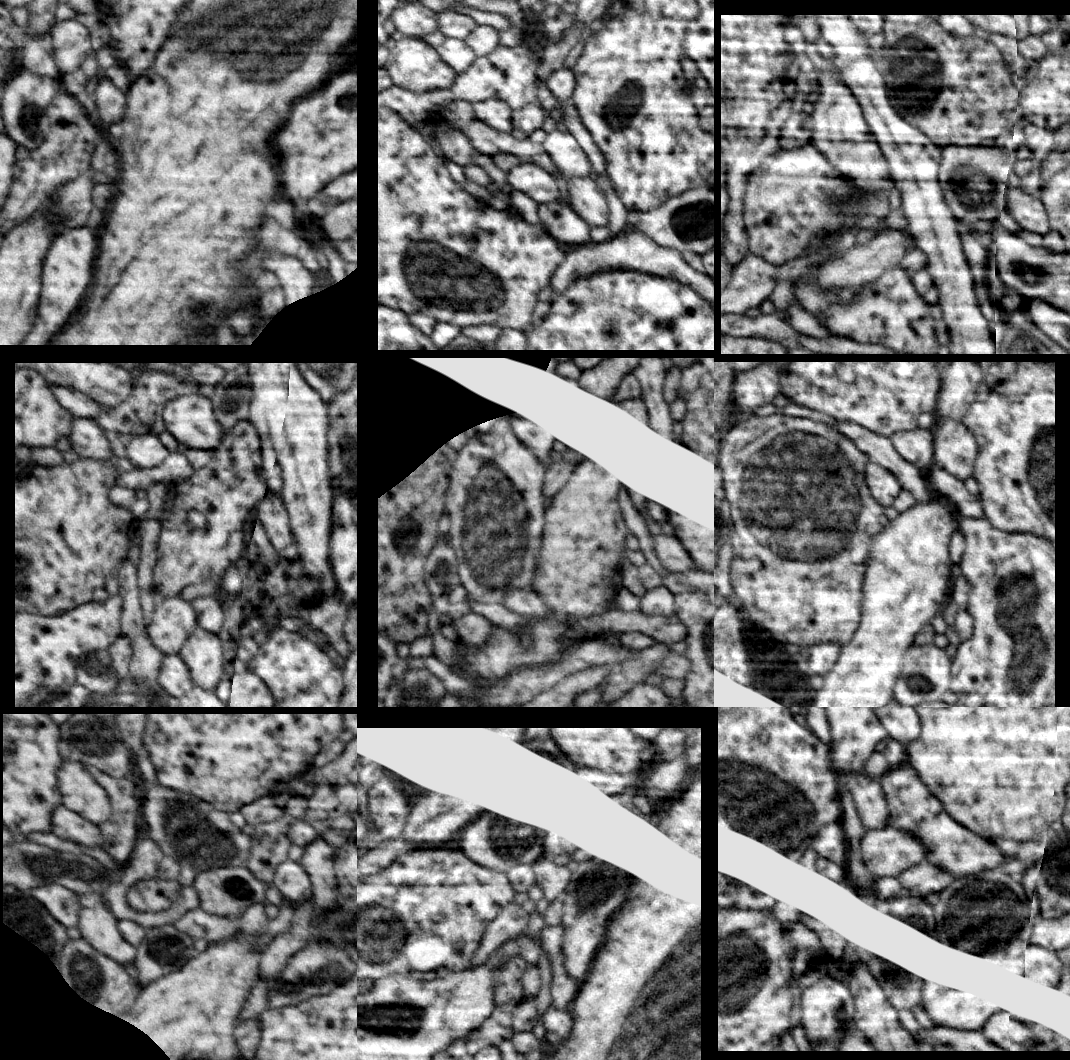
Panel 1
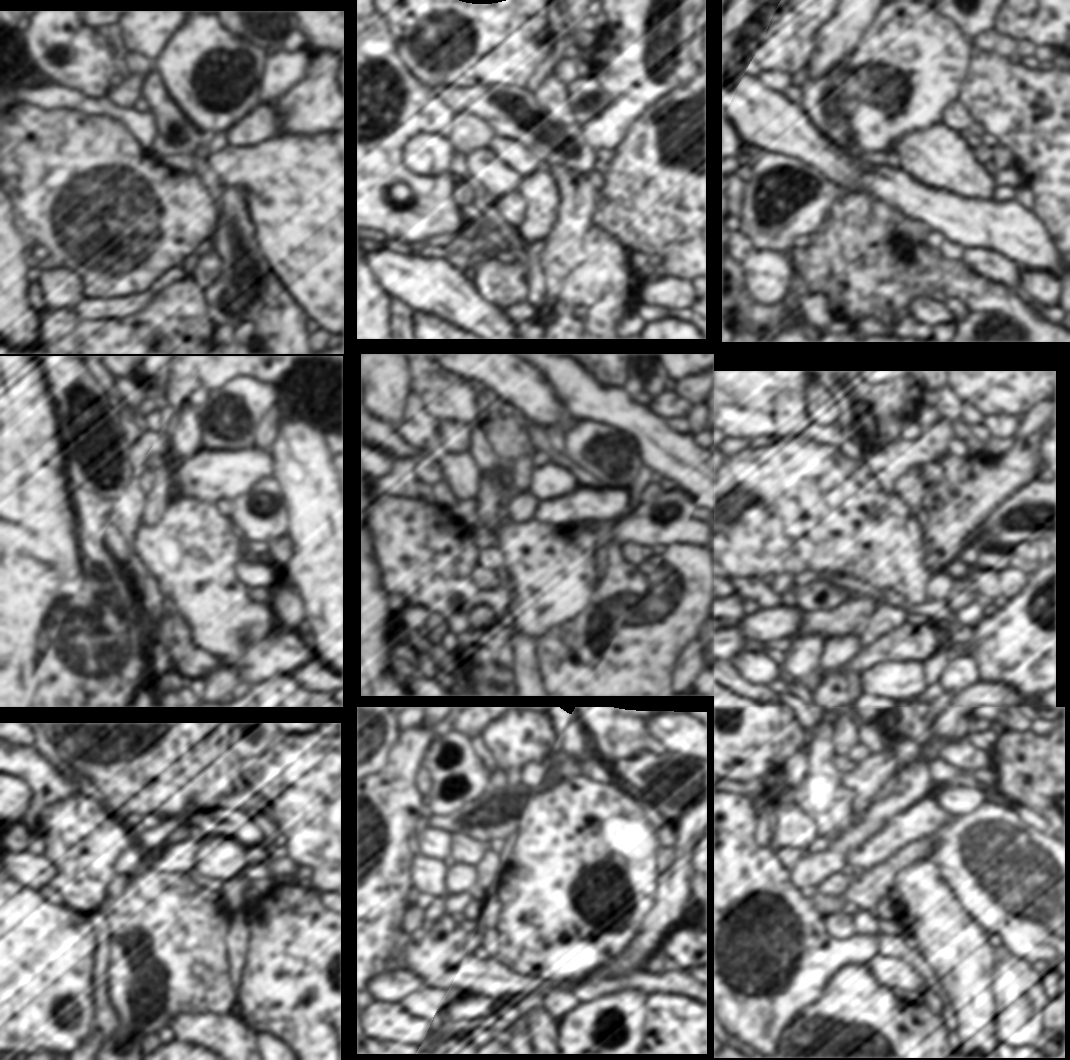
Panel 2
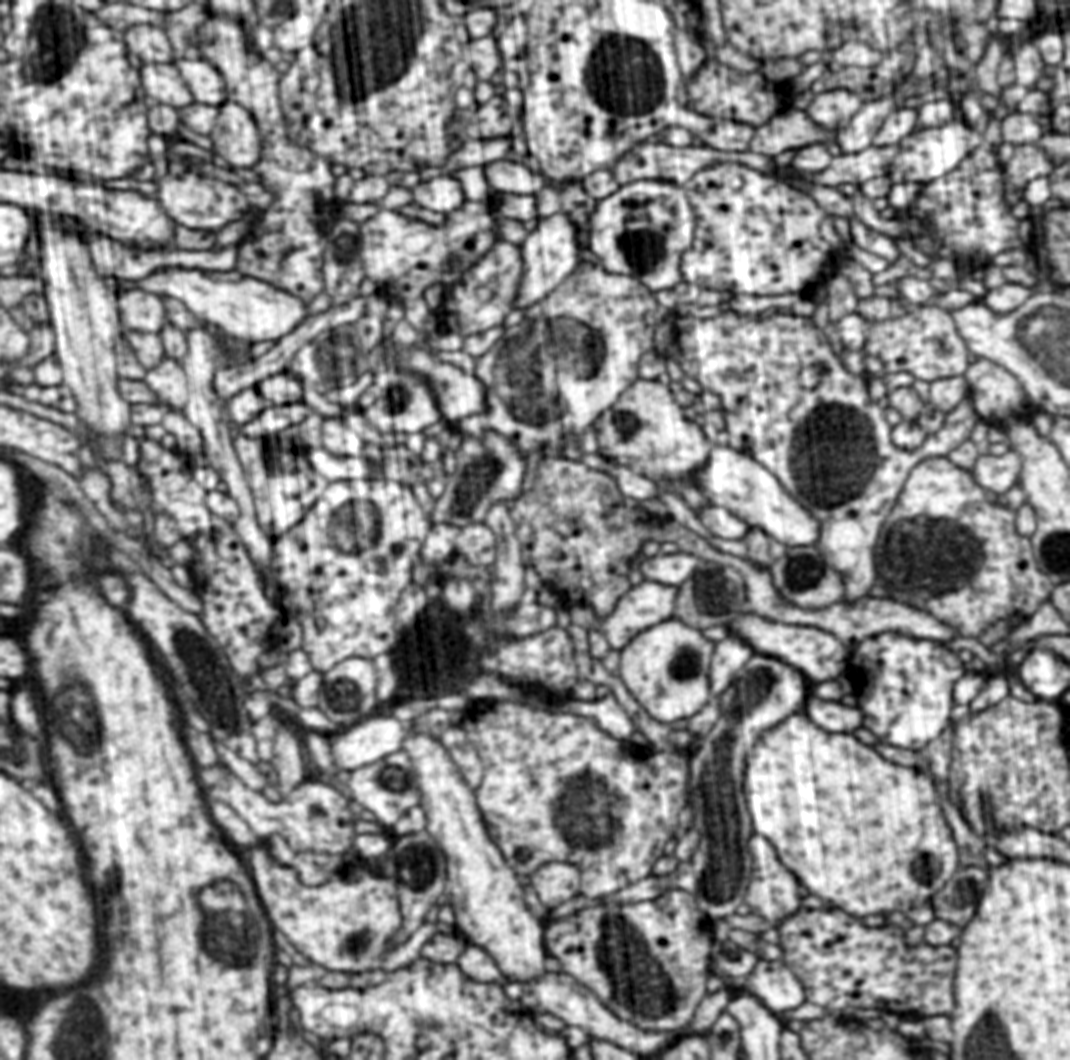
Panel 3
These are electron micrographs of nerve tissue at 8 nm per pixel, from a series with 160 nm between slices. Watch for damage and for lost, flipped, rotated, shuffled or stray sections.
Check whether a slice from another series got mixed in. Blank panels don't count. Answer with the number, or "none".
none

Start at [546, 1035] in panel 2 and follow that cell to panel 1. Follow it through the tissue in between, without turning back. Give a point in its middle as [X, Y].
[731, 969]

